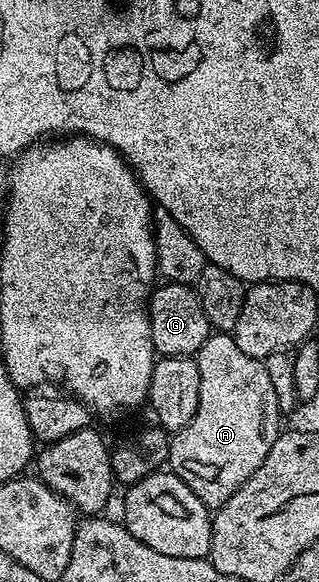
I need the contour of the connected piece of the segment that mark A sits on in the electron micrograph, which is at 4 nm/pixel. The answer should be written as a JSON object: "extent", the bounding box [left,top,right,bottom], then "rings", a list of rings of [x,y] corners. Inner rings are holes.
{"extent":[169,335,281,510],"rings":[[[234,335],[208,336],[197,359],[201,374],[201,402],[197,402],[197,414],[193,422],[170,437],[169,468],[181,478],[181,482],[185,482],[185,486],[189,486],[189,490],[193,490],[193,494],[197,494],[197,498],[201,498],[208,509],[217,510],[255,473],[257,466],[265,462],[281,431],[281,413],[266,363],[243,353],[241,346],[237,346]]]}

